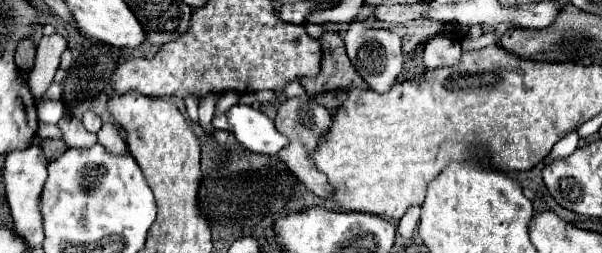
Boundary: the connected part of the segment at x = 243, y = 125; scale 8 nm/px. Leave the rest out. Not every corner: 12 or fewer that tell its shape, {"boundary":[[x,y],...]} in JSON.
{"boundary":[[250,105],[226,111],[228,133],[252,153],[276,155],[288,141]]}

